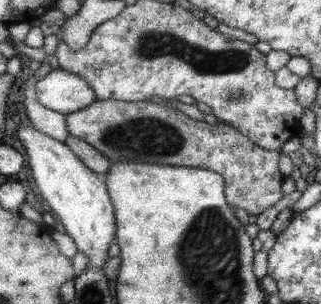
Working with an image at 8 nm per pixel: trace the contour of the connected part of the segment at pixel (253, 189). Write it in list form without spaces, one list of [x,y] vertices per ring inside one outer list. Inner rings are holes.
[[[114,99],[95,100],[88,106],[65,115],[66,130],[70,135],[81,138],[92,148],[101,152],[110,162],[144,162],[148,164],[187,166],[210,170],[221,176],[224,182],[226,204],[242,209],[249,215],[262,214],[282,198],[284,176],[278,171],[279,151],[264,150],[242,136],[235,128],[224,123],[209,124],[184,115],[168,104],[159,105],[148,100],[124,102]]]

